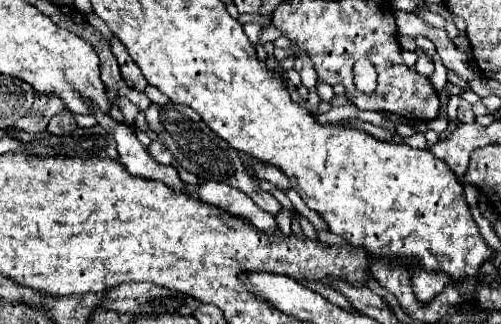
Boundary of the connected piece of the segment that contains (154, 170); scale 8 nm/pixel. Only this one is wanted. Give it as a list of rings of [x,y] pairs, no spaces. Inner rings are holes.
[[[96,109],[96,121],[116,139],[118,143],[118,155],[120,155],[120,163],[138,177],[144,179],[154,179],[154,181],[162,181],[164,185],[172,187],[174,191],[182,191],[184,193],[184,183],[178,177],[178,171],[174,167],[164,167],[160,163],[154,161],[154,157],[146,151],[146,147],[136,139],[134,131],[124,125],[114,121],[110,115],[102,113]]]

